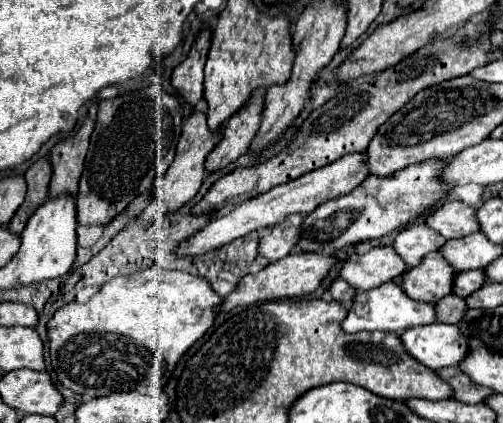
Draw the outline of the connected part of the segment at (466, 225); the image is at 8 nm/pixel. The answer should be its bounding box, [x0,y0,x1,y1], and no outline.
[426,201,480,239]

